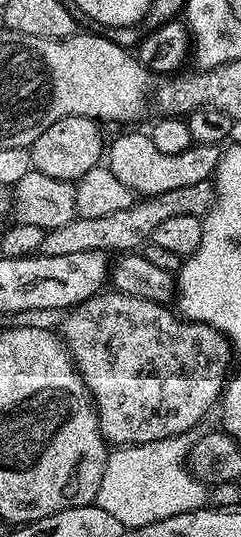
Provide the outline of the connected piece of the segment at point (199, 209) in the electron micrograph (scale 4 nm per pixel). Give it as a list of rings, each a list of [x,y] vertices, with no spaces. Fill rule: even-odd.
[[[212,181],[199,184],[187,184],[183,188],[171,188],[156,198],[142,197],[134,201],[131,208],[123,212],[111,212],[107,216],[85,218],[78,216],[73,221],[63,224],[63,228],[45,231],[45,238],[40,244],[40,253],[47,256],[67,256],[67,252],[85,252],[87,250],[104,250],[106,252],[133,252],[139,246],[152,239],[155,228],[171,216],[195,214],[204,216],[213,207],[215,191]]]

